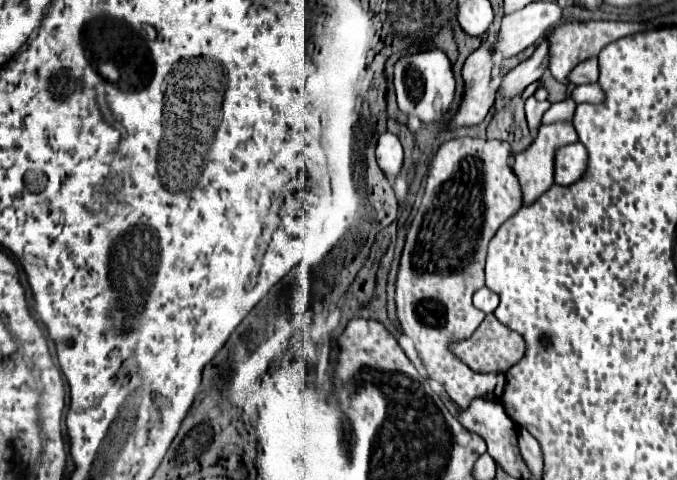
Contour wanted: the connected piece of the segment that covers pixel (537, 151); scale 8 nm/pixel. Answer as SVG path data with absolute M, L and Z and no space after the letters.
M552 123L552 125L542 125L538 131L538 137L534 139L534 143L516 155L516 163L514 163L514 173L520 179L522 191L524 191L524 205L530 205L532 201L536 201L548 187L554 185L554 159L556 159L556 149L576 143L578 141L578 133L574 129L572 123Z

